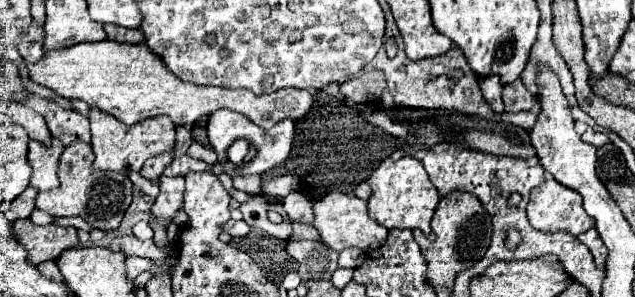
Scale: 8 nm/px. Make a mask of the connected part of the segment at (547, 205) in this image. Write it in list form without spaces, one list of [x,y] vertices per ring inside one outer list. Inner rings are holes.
[[[548,179],[534,187],[528,203],[530,225],[540,231],[568,231],[580,235],[594,227],[594,219],[582,209],[580,193]]]

